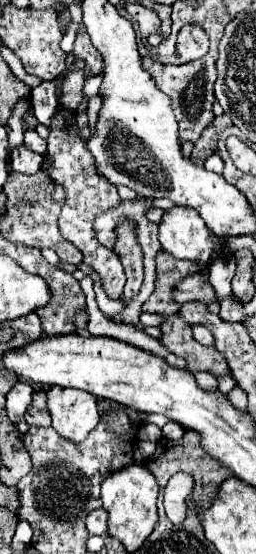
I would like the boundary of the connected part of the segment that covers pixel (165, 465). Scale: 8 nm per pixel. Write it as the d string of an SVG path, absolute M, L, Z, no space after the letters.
M191 429L185 431L185 435L183 435L181 441L165 439L163 445L165 445L165 447L157 447L155 455L149 457L149 461L147 461L147 469L155 475L159 487L165 489L165 485L167 485L167 481L169 481L171 475L175 475L177 471L185 471L185 473L189 473L189 475L193 477L193 481L195 481L193 497L199 499L199 505L201 505L201 507L209 507L211 501L213 501L213 495L215 495L217 489L219 489L219 485L233 475L231 469L227 469L227 467L221 465L217 459L213 459L213 457L203 449L199 433L195 433L195 431L191 431Z

